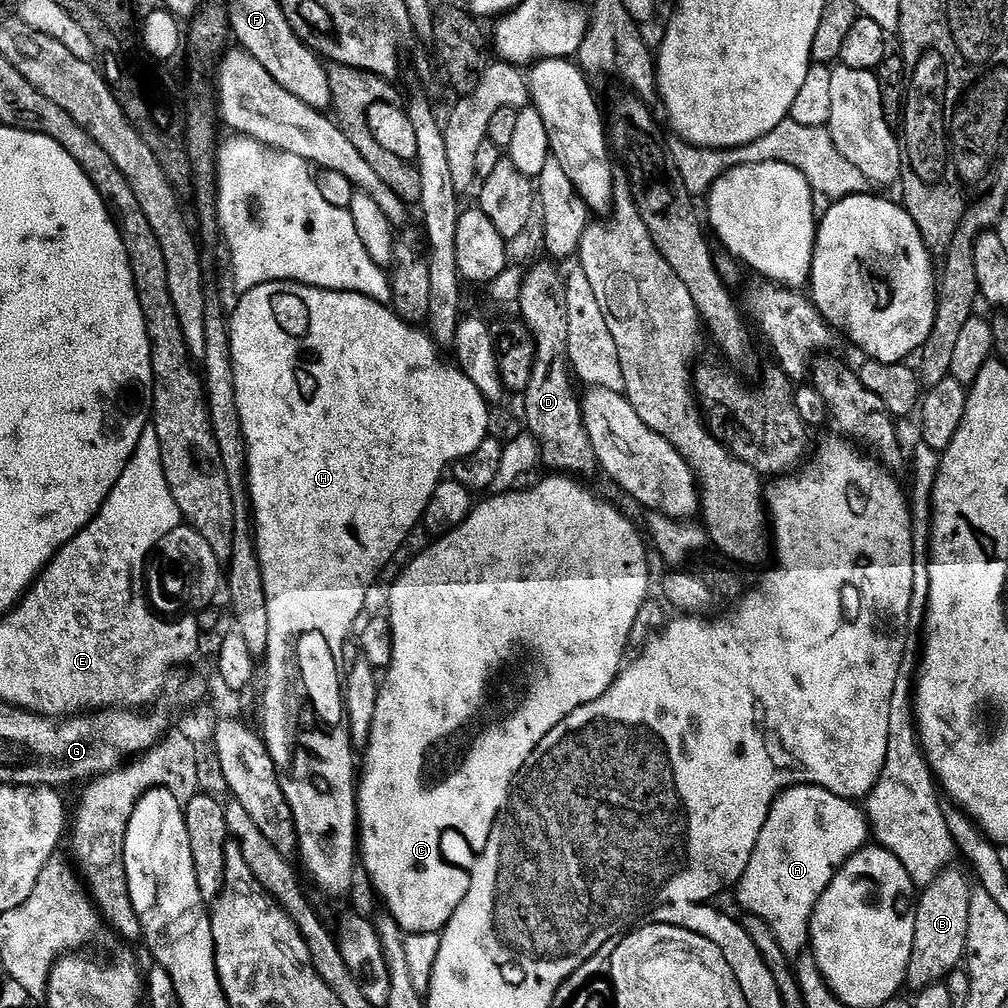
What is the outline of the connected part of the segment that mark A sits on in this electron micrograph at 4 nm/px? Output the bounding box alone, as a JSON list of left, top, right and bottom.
[735,784,870,957]

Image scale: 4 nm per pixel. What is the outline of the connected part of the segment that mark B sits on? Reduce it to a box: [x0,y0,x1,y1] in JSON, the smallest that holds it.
[907,866,973,992]

